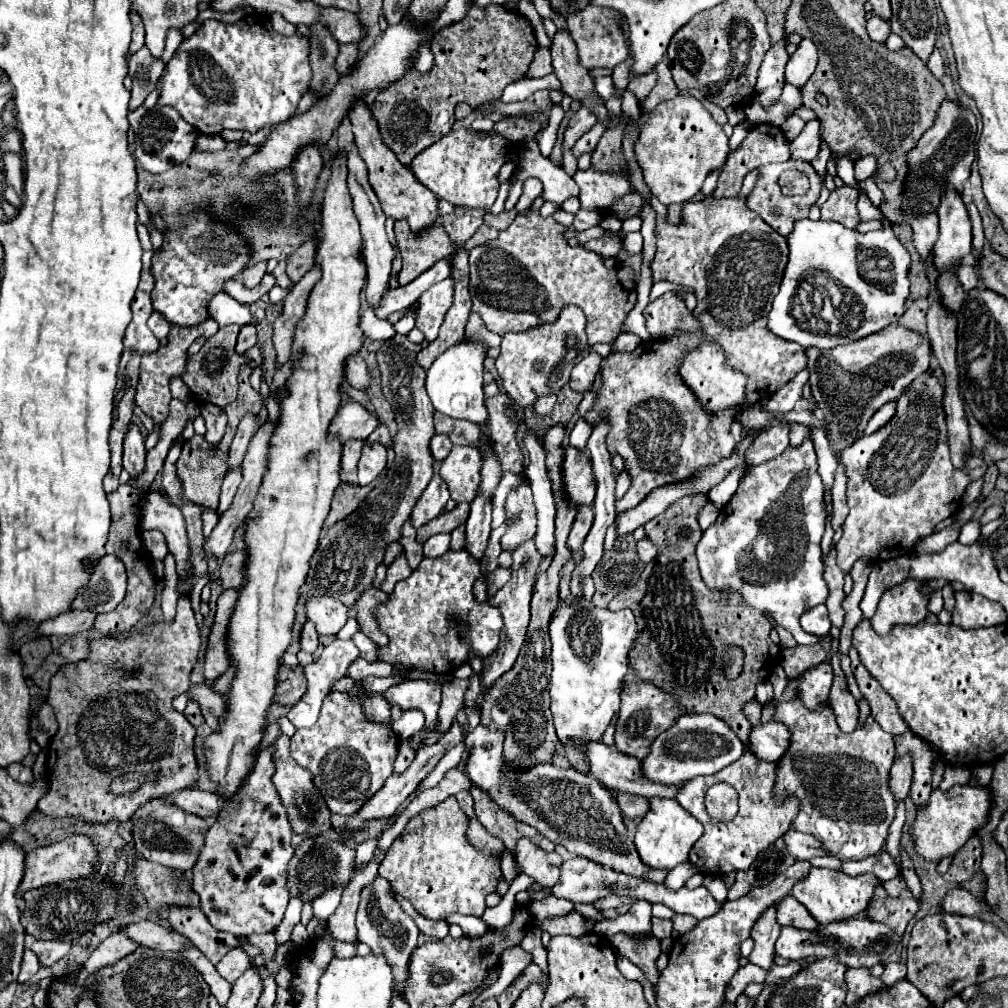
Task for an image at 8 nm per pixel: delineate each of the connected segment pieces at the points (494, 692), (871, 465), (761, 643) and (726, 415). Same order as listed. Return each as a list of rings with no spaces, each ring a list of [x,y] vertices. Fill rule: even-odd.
[[[554,424],[550,432],[544,438],[544,448],[546,448],[546,468],[550,470],[550,480],[552,488],[556,492],[556,554],[546,572],[542,572],[536,580],[536,588],[532,594],[532,620],[528,626],[528,634],[524,640],[524,648],[520,650],[520,656],[512,670],[508,674],[500,676],[488,690],[488,696],[484,698],[484,710],[488,714],[490,710],[490,720],[498,730],[506,730],[506,740],[504,740],[504,758],[510,764],[516,764],[518,768],[540,764],[540,762],[550,762],[552,754],[556,752],[558,736],[554,732],[552,724],[552,714],[550,714],[550,674],[552,674],[552,644],[548,636],[548,624],[552,620],[552,614],[556,612],[558,606],[558,572],[560,568],[570,560],[570,550],[566,546],[566,538],[570,532],[570,526],[574,522],[576,510],[568,508],[564,504],[564,496],[560,496],[560,464],[564,458],[564,448],[560,446],[564,440],[564,424]]]
[[[924,372],[896,400],[896,414],[886,426],[882,426],[880,430],[876,430],[866,438],[856,438],[854,444],[840,454],[840,462],[844,464],[844,472],[848,478],[846,496],[850,508],[850,514],[842,528],[842,538],[836,544],[838,550],[836,564],[844,572],[848,572],[860,556],[868,556],[872,562],[878,562],[912,552],[916,540],[932,534],[938,522],[950,518],[960,508],[960,500],[966,486],[986,474],[988,462],[982,456],[974,454],[966,458],[964,468],[952,466],[942,402],[944,402],[944,382],[940,382],[932,372]]]
[[[708,494],[684,496],[664,514],[644,524],[646,538],[658,548],[658,556],[646,564],[636,586],[614,596],[608,608],[630,608],[636,616],[638,640],[630,666],[638,680],[650,682],[680,700],[688,714],[708,712],[718,716],[746,742],[750,722],[742,714],[742,704],[754,698],[756,684],[766,680],[772,666],[776,666],[772,652],[780,648],[770,640],[772,624],[764,616],[740,608],[736,596],[728,596],[724,602],[724,596],[716,596],[700,580],[694,550],[702,538],[698,512],[706,502]],[[734,646],[744,652],[744,668],[738,678],[730,680],[722,668],[722,652]]]
[[[694,334],[642,342],[632,354],[614,352],[602,364],[604,386],[594,410],[586,414],[586,422],[594,424],[600,416],[598,410],[608,416],[612,424],[608,448],[624,458],[624,466],[632,478],[630,490],[616,502],[618,512],[636,506],[650,490],[684,480],[690,472],[696,472],[696,468],[728,456],[736,444],[730,436],[734,408],[706,412],[678,372],[686,354],[696,348],[696,344],[700,344],[700,340],[694,340]]]

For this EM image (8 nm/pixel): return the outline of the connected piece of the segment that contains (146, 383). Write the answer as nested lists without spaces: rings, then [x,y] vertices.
[[[208,318],[204,320],[202,324],[196,324],[196,326],[176,326],[176,324],[170,324],[170,332],[168,332],[168,344],[166,346],[160,346],[156,352],[148,352],[148,354],[142,354],[142,362],[140,362],[140,380],[138,380],[138,386],[136,386],[136,404],[154,418],[156,424],[162,424],[166,420],[166,414],[168,414],[168,404],[170,404],[170,390],[168,390],[168,380],[172,376],[182,376],[184,372],[184,364],[186,364],[186,350],[188,346],[198,338],[198,336],[204,336],[204,338],[210,338],[218,332],[218,324]]]

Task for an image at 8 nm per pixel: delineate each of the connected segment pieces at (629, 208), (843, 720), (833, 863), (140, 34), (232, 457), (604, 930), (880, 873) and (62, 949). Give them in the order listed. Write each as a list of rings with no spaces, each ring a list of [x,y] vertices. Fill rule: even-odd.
[[[632,192],[630,196],[626,196],[624,200],[620,200],[620,204],[616,204],[616,208],[612,208],[612,214],[618,216],[620,220],[632,217],[639,213],[640,206],[642,206],[642,198],[640,194]]]
[[[832,656],[832,668],[834,668],[834,682],[832,682],[829,703],[836,712],[836,720],[840,724],[840,730],[852,732],[858,722],[858,706],[856,700],[848,688],[846,674],[840,668],[840,658],[842,656]]]
[[[833,856],[815,857],[810,860],[812,866],[839,870],[842,861]]]
[[[134,12],[130,14],[130,20],[132,20],[132,26],[134,26],[132,42],[130,42],[130,52],[136,52],[136,50],[140,50],[144,46],[144,24],[142,24],[140,16],[134,14]]]
[[[246,414],[242,418],[242,422],[238,424],[238,432],[232,440],[232,446],[230,446],[230,454],[228,454],[228,464],[230,468],[236,468],[242,464],[242,458],[244,458],[244,452],[252,440],[252,436],[258,432],[260,424],[258,424],[258,414]]]
[[[636,898],[630,906],[630,910],[614,920],[604,920],[594,926],[594,932],[600,936],[614,936],[618,932],[630,934],[630,936],[640,936],[640,934],[650,934],[650,904],[642,898]]]
[[[882,850],[878,854],[872,854],[864,860],[852,862],[852,864],[844,862],[842,872],[846,872],[848,876],[860,876],[864,872],[872,872],[880,882],[888,882],[898,876],[898,866],[896,866],[894,858],[886,850]]]
[[[40,940],[30,946],[30,950],[38,954],[38,960],[44,966],[50,966],[56,960],[68,956],[70,948],[72,948],[72,942],[64,942],[64,940]]]

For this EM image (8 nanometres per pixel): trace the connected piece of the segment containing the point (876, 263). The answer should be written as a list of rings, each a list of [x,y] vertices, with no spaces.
[[[883,218],[881,223],[882,230],[860,234],[858,230],[850,230],[832,220],[796,220],[792,232],[786,238],[790,254],[784,268],[780,292],[776,294],[768,314],[768,328],[784,340],[798,342],[802,348],[816,346],[828,350],[852,340],[860,340],[898,322],[898,318],[904,314],[904,302],[908,298],[910,284],[906,272],[910,266],[910,254],[894,236],[892,222]]]

